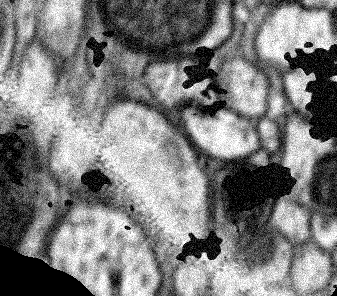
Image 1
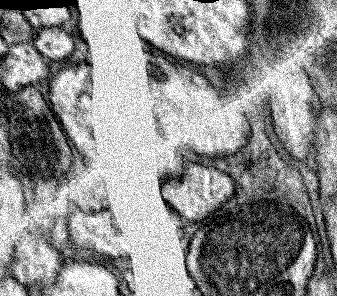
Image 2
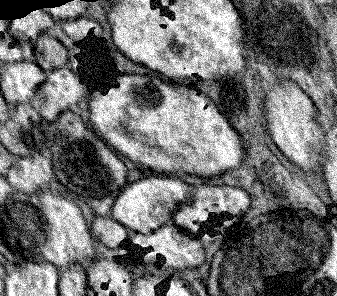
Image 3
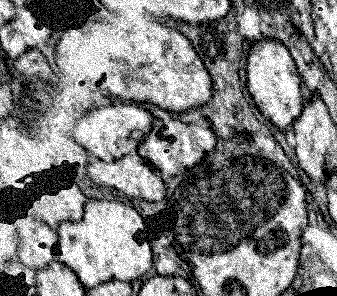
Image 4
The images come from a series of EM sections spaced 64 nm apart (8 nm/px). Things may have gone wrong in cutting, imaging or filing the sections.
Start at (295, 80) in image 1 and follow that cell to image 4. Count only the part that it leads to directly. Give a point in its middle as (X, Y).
(62, 200)

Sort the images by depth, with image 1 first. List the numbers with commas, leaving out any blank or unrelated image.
1, 2, 3, 4

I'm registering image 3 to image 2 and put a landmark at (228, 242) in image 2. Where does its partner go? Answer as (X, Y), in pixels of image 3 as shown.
(250, 257)

